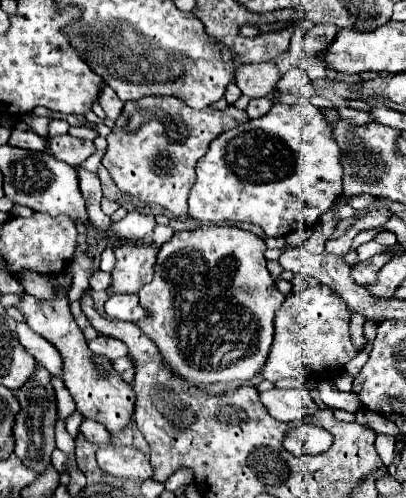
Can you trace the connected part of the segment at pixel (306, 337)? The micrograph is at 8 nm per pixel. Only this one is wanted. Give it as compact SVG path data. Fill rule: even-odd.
M328 286L288 294L274 318L274 342L262 366L262 378L278 382L280 378L326 380L338 376L358 354L350 340L348 322L350 312L346 304Z

